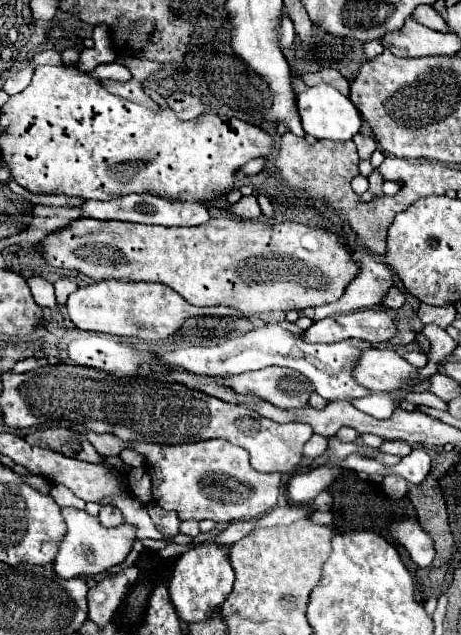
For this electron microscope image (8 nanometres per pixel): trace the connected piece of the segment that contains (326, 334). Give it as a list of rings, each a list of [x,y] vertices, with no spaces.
[[[363,309],[339,317],[315,321],[303,335],[311,343],[335,343],[345,339],[361,339],[367,343],[387,343],[395,337],[395,321],[383,309]]]

